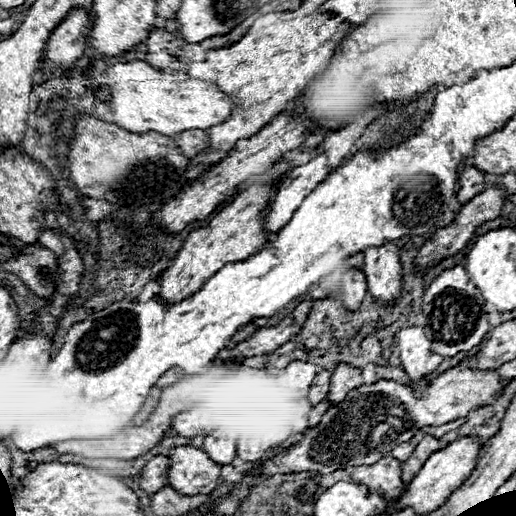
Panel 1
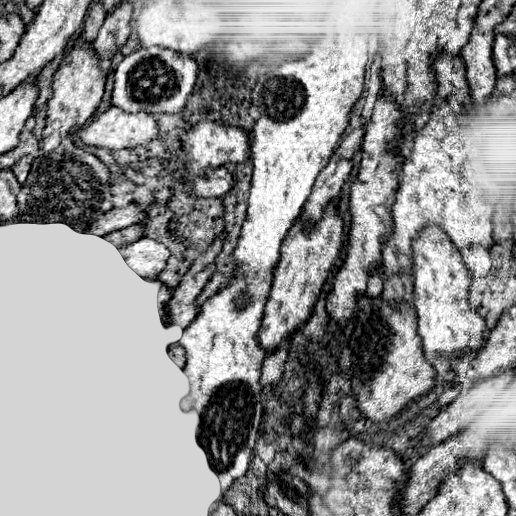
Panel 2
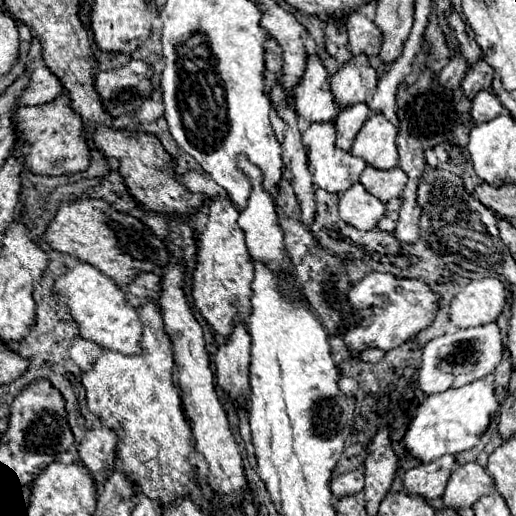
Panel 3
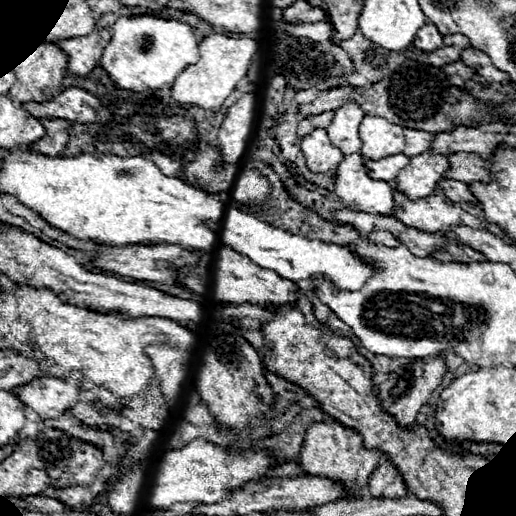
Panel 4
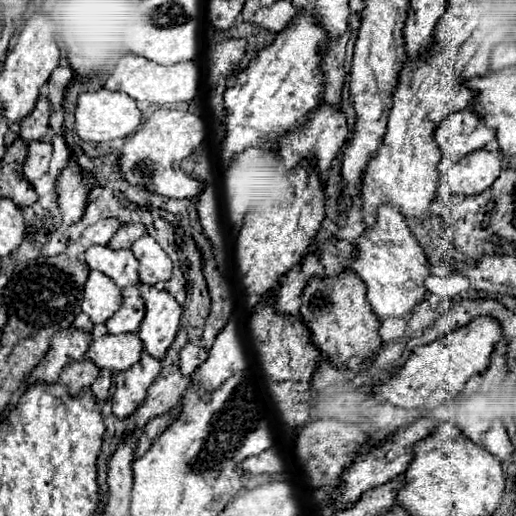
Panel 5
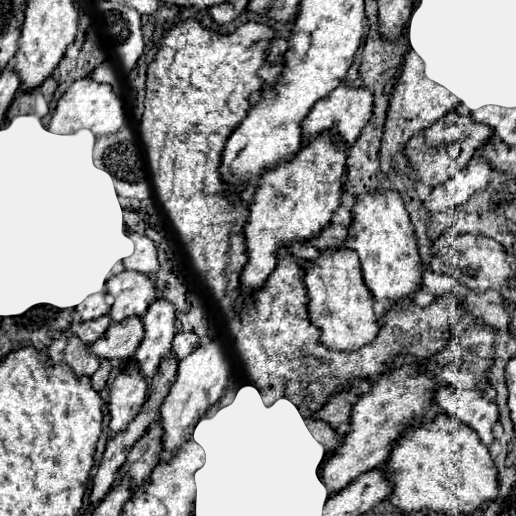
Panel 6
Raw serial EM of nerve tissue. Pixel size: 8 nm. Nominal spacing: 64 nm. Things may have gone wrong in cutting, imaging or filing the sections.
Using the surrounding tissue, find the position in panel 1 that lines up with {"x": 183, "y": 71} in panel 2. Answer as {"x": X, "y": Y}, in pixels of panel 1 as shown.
{"x": 451, "y": 287}

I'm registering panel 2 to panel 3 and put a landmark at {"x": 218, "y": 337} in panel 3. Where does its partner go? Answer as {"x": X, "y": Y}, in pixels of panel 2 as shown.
{"x": 336, "y": 190}

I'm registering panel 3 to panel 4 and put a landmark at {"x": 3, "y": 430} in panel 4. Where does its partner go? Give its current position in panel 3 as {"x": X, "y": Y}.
{"x": 59, "y": 484}

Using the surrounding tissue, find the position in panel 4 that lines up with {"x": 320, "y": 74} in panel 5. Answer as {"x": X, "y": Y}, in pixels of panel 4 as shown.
{"x": 62, "y": 214}

